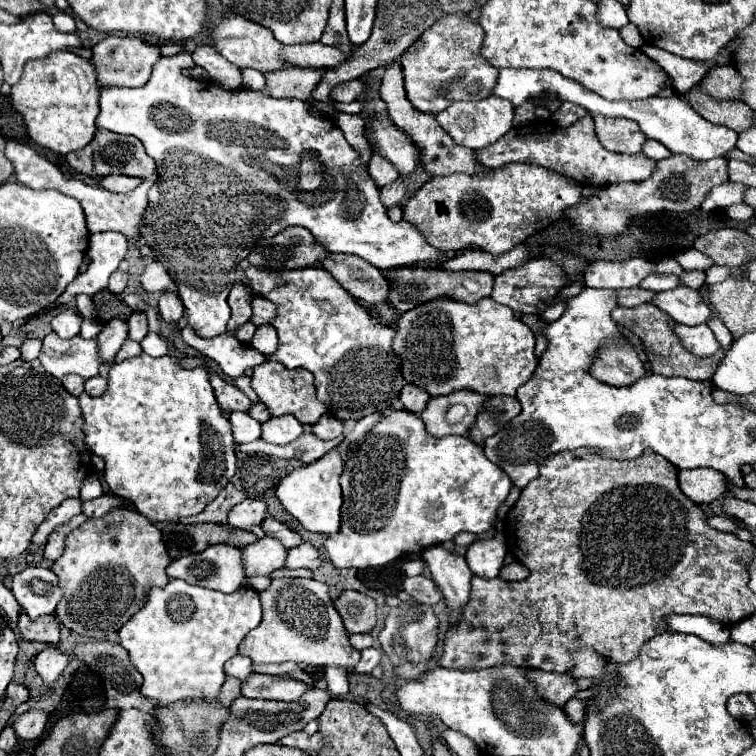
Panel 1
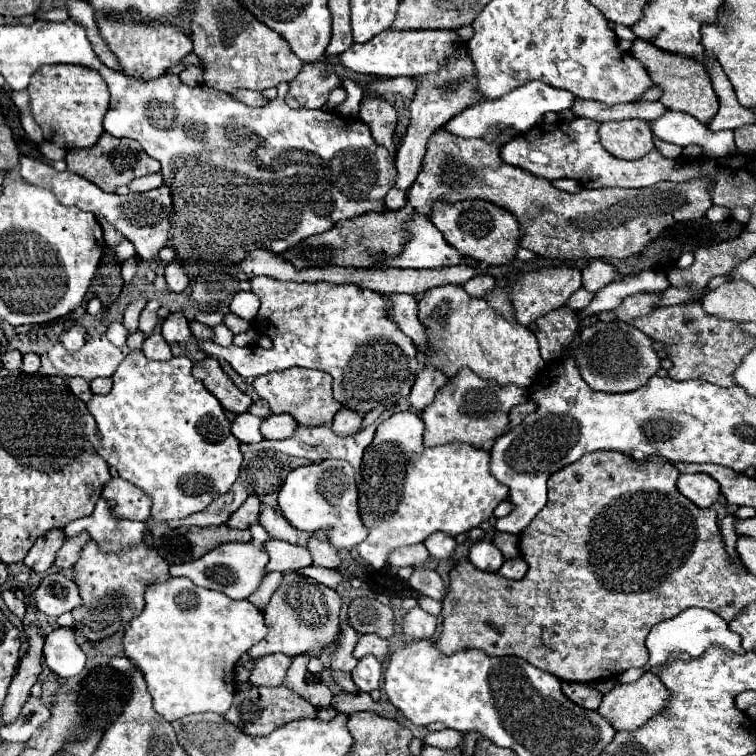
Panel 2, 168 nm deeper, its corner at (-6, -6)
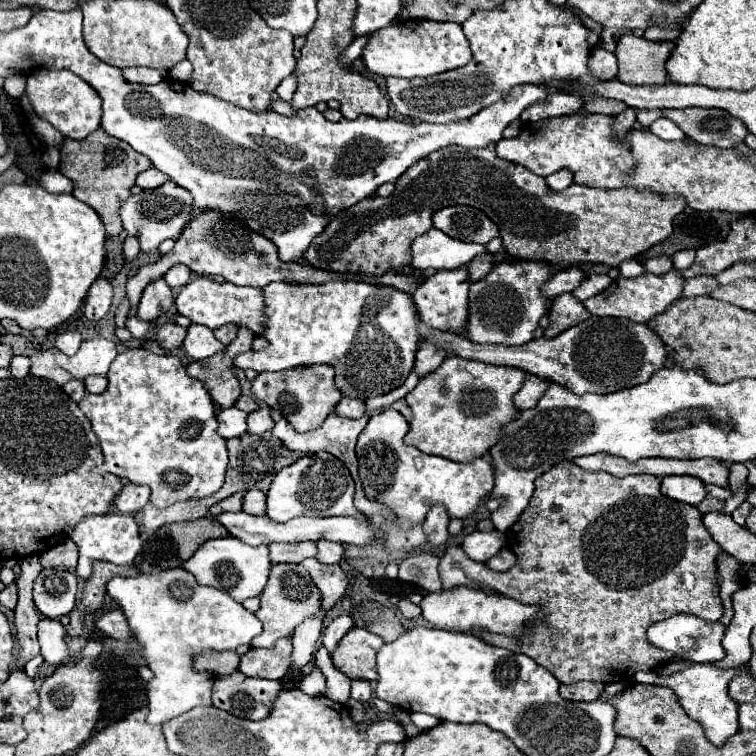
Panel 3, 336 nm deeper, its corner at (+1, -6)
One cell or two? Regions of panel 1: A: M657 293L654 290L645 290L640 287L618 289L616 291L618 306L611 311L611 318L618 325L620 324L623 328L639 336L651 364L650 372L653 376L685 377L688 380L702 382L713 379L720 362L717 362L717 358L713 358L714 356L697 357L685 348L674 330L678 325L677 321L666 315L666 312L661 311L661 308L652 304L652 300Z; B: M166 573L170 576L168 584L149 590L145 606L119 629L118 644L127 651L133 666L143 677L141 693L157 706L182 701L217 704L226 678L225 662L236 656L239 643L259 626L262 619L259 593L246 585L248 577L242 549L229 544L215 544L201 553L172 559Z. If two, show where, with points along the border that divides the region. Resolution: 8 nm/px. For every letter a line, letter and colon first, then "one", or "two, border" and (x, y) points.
A: two, border (651, 303), (645, 302), (630, 307), (618, 306)
B: two, border (170, 579), (179, 577), (194, 585), (224, 593), (245, 585)

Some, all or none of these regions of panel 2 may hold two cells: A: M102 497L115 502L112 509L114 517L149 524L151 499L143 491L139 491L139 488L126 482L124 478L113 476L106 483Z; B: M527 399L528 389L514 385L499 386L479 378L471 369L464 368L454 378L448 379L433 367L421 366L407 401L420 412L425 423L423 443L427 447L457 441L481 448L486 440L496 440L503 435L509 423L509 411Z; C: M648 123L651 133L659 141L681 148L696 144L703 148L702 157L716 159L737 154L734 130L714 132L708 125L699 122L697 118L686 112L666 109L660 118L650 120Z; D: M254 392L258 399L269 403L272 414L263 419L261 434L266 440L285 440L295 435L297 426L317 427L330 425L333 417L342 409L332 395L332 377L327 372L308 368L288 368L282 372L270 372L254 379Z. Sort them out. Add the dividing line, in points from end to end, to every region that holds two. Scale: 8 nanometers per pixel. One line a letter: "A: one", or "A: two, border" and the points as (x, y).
A: one
B: two, border (448, 379), (434, 395), (432, 402), (420, 412)
C: one
D: two, border (272, 413), (288, 413), (300, 424)

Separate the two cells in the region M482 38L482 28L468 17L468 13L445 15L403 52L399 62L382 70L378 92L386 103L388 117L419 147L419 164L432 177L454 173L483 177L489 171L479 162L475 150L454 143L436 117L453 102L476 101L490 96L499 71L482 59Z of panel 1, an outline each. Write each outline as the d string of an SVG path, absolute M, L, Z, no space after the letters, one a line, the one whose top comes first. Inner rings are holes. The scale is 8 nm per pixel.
M458 13L442 16L437 23L427 28L424 34L411 44L400 58L400 65L404 76L404 88L409 103L419 112L437 115L451 107L453 102L476 101L490 96L491 90L497 83L499 71L482 59L480 48L484 33L479 23L473 22L468 13Z
M398 61L394 64L385 66L382 70L382 81L379 82L380 98L386 103L389 119L394 122L400 130L407 133L413 139L420 150L420 161L425 170L432 177L445 176L454 173L462 173L473 176L483 177L488 173L486 166L483 166L475 150L462 147L454 143L453 138L438 124L436 115L419 112L409 103L407 93L404 88L404 76L401 65Z

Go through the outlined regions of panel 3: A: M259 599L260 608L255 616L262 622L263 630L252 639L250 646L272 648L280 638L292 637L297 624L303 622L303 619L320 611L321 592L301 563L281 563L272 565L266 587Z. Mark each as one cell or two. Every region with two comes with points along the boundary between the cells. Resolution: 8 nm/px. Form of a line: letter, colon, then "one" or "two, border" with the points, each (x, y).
A: one

